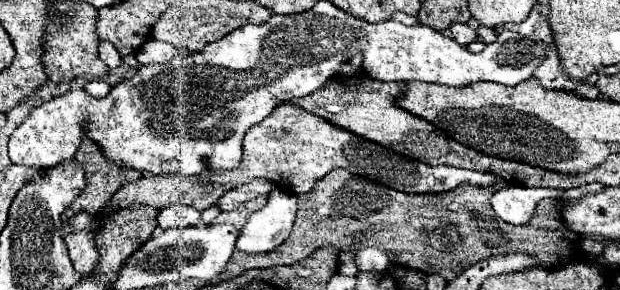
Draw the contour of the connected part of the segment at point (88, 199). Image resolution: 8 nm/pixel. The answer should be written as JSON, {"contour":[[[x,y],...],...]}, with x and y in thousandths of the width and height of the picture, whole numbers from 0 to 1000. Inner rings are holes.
{"contour":[[[135,479],[129,514],[119,541],[139,597],[139,652],[132,672],[110,714],[110,734],[100,741],[100,762],[113,762],[123,734],[142,734],[152,741],[161,714],[171,707],[171,693],[194,652],[200,631],[213,631],[226,617],[229,603],[216,583],[190,576],[181,555],[174,555],[165,521],[148,493],[145,479]]]}

